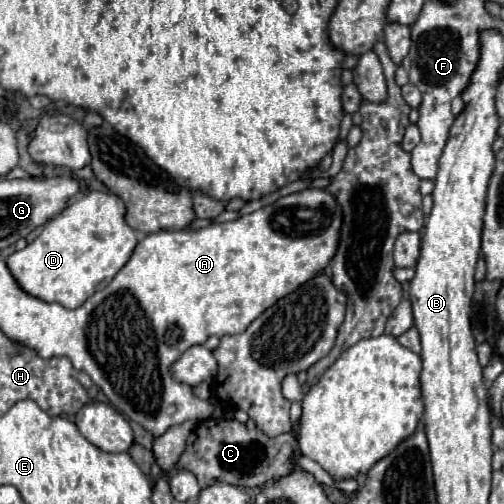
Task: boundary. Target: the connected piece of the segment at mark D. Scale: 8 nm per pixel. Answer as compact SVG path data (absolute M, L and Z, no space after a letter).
M91 191L83 195L51 219L33 243L7 259L13 277L33 297L61 303L67 309L77 309L99 289L99 285L109 283L111 279L71 279L71 273L117 273L129 261L137 237L127 225L125 213L127 207L115 193Z

